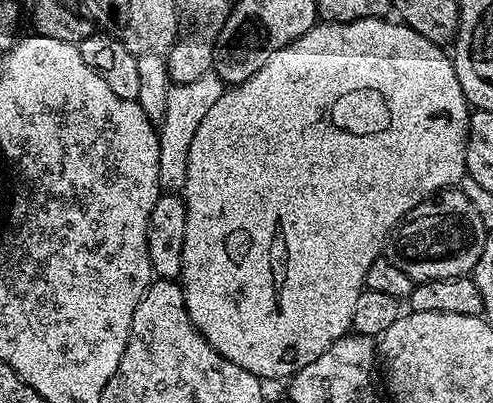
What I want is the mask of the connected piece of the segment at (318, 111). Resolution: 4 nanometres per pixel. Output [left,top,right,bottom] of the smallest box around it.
[180,18,472,381]

